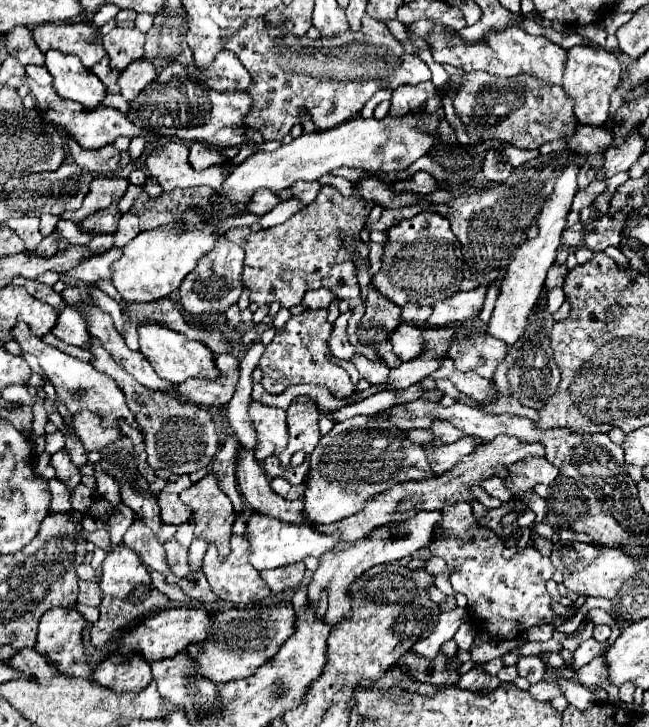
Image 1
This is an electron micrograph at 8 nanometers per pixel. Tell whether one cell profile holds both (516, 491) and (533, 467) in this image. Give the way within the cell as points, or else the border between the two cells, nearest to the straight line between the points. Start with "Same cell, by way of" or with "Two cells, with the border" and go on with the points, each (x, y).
Same cell, by way of (531, 481)

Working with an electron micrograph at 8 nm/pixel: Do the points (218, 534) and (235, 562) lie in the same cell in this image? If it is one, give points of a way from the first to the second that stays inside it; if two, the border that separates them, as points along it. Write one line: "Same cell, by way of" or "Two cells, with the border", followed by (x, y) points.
Two cells, with the border (208, 543), (212, 543), (212, 545), (215, 545), (218, 548), (220, 559), (224, 560), (230, 554), (230, 539), (231, 536), (234, 535)

